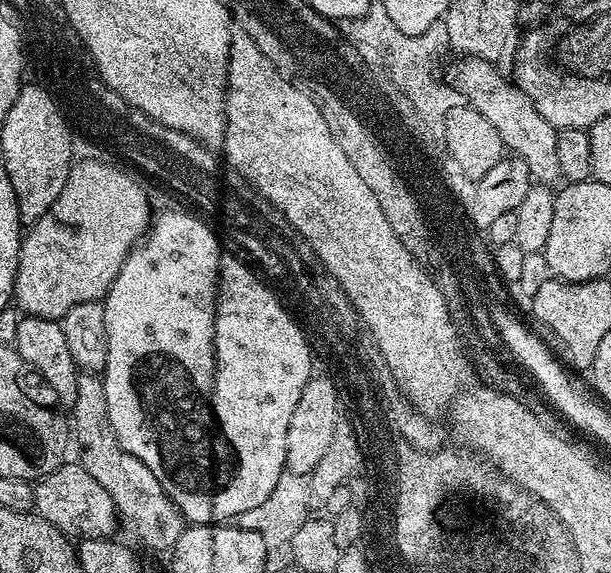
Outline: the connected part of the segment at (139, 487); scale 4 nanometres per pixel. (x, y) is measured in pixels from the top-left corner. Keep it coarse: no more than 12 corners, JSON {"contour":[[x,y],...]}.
{"contour":[[81,372],[71,402],[78,462],[148,549],[186,522],[154,471],[118,443],[106,387]]}

